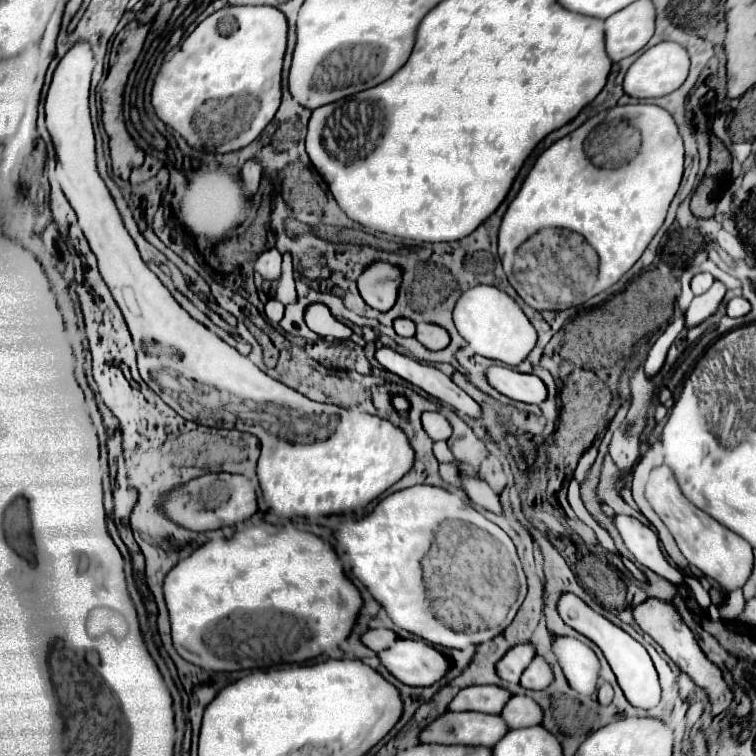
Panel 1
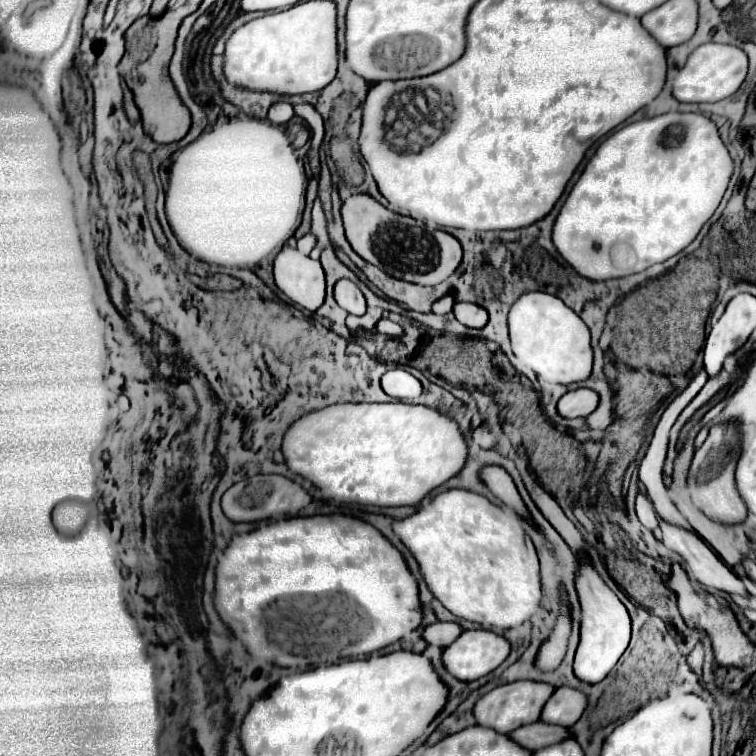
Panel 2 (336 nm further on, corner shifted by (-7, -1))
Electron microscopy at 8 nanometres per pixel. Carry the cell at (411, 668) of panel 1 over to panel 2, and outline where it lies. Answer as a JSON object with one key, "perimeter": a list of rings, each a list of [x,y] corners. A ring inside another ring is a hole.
{"perimeter":[[[484,629],[464,631],[442,653],[446,671],[460,681],[474,681],[494,671],[510,653],[510,643]]]}

